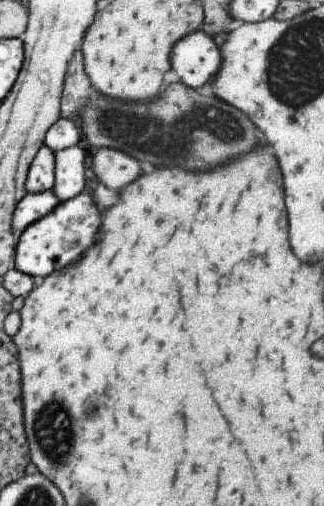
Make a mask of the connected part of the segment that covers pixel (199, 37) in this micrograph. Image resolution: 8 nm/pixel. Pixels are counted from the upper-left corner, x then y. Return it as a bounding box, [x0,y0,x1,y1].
[170,29,221,92]

